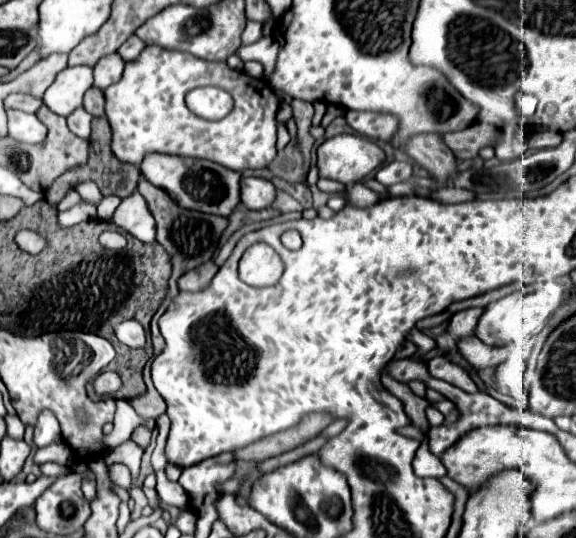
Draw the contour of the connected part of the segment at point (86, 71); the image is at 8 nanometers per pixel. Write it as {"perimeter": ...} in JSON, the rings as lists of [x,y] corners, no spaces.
{"perimeter":[[[74,66],[64,68],[52,86],[44,92],[44,104],[58,116],[68,116],[72,110],[82,106],[84,92],[92,86],[92,68]]]}

